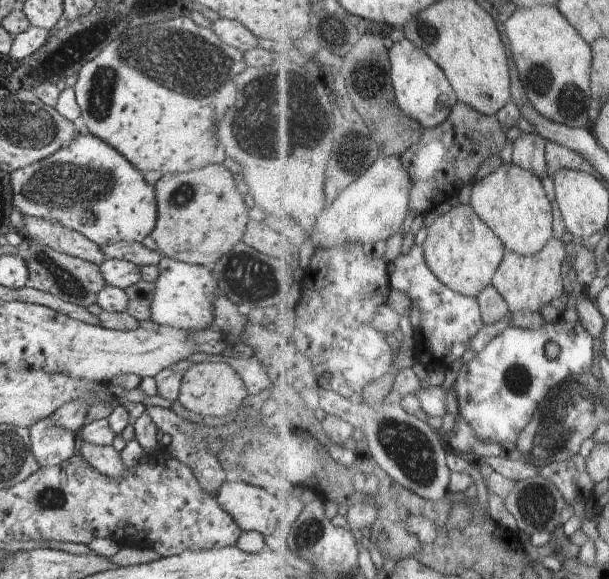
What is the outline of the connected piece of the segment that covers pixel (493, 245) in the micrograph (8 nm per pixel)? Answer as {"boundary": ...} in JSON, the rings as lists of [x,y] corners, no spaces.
{"boundary":[[[472,203],[458,205],[441,215],[428,227],[429,236],[424,243],[428,264],[451,289],[479,297],[495,281],[510,250],[502,237],[476,212]]]}

